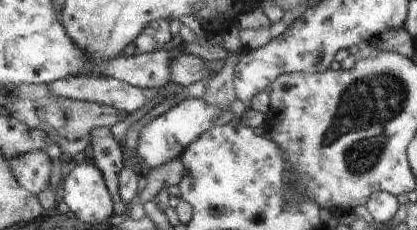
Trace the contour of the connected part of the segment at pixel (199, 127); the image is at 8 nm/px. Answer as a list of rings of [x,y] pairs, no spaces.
[[[204,97],[184,99],[142,127],[134,153],[142,157],[150,169],[156,169],[173,159],[180,158],[190,143],[196,141],[202,133],[206,133],[214,125],[214,119],[220,112],[218,107],[208,105]]]

